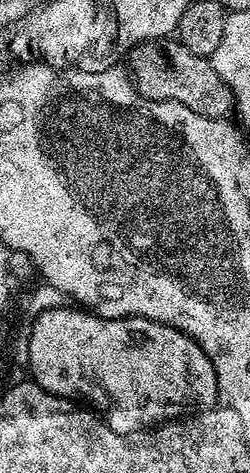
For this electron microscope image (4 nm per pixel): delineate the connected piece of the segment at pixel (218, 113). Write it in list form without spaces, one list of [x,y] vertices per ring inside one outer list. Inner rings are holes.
[[[168,39],[163,42],[144,42],[136,45],[130,50],[132,57],[132,69],[130,77],[137,91],[151,101],[177,101],[191,109],[197,109],[207,117],[219,117],[221,119],[229,116],[234,109],[234,98],[228,90],[228,85],[214,71],[211,60],[202,55],[194,55],[194,51],[186,51],[186,47],[179,39]],[[164,45],[164,51],[157,59],[158,52]],[[161,69],[162,73],[158,73]]]

